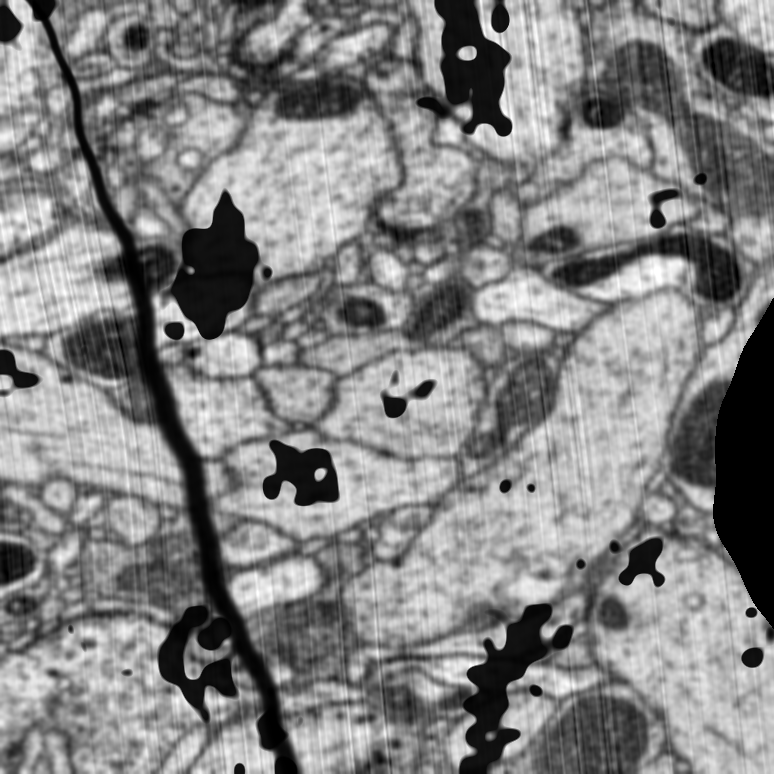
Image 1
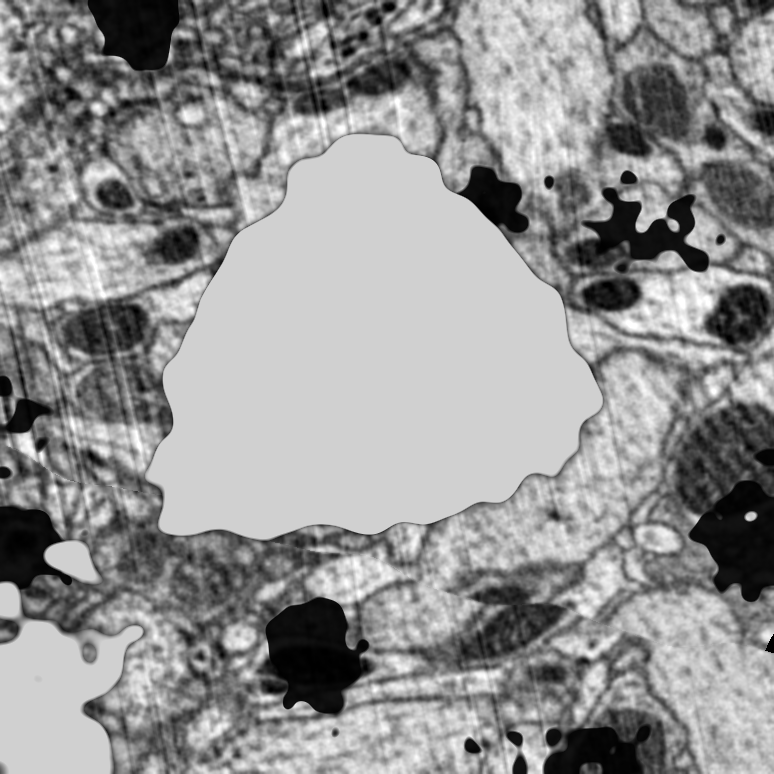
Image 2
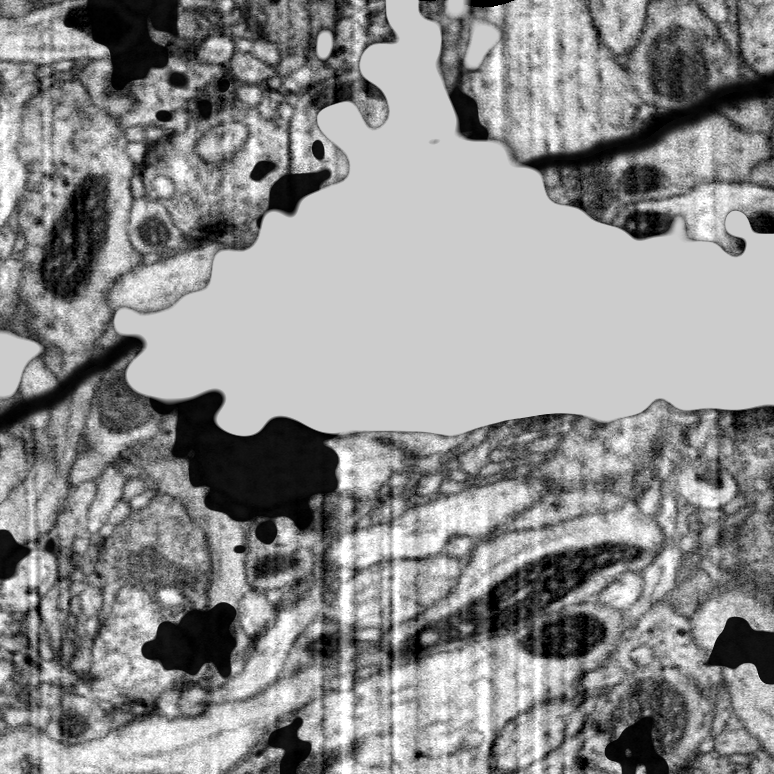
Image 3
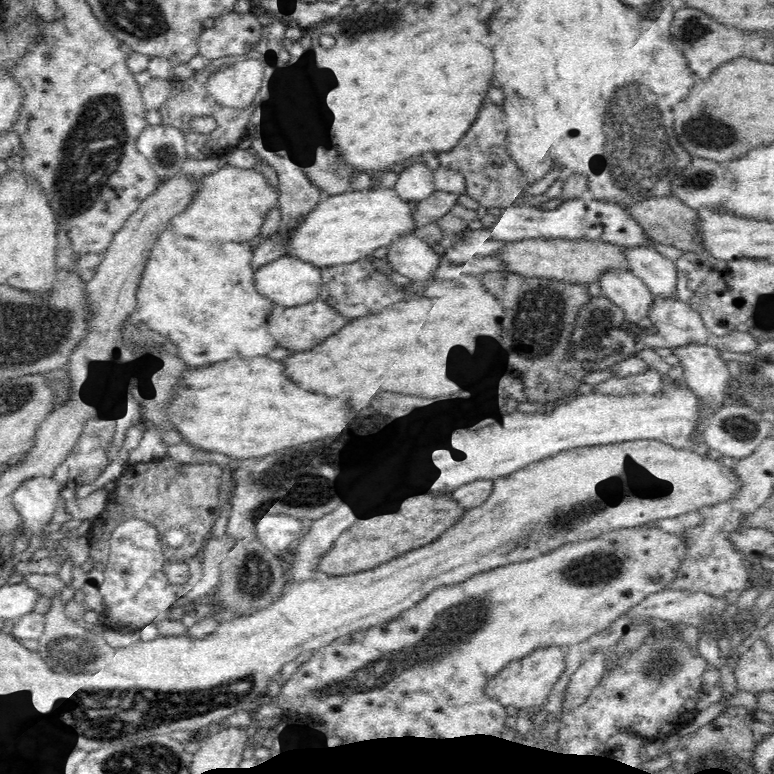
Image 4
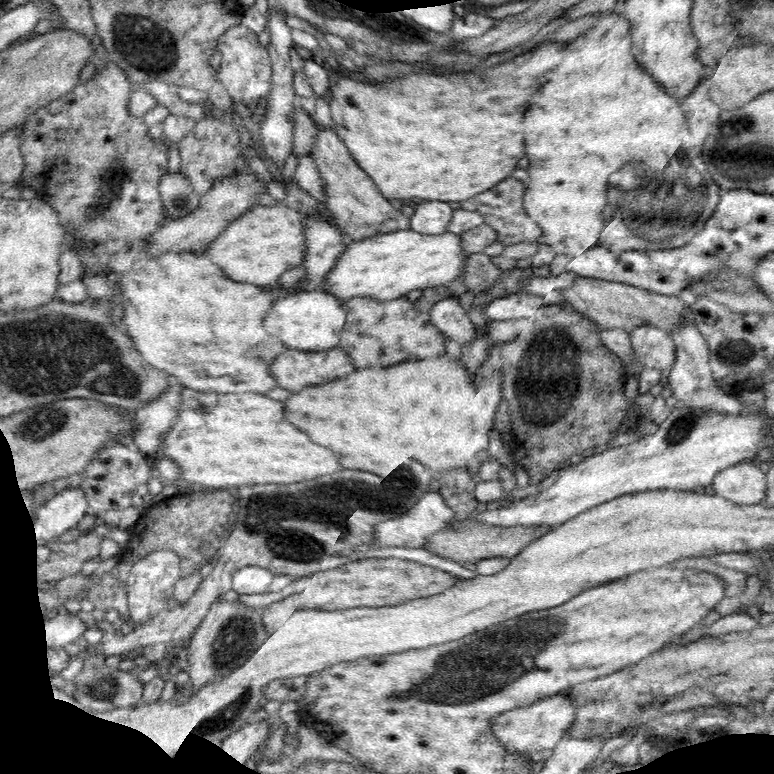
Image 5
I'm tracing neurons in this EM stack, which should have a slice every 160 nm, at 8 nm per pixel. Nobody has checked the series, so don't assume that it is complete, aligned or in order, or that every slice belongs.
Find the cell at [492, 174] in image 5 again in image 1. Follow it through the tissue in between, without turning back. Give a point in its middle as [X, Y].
[286, 198]

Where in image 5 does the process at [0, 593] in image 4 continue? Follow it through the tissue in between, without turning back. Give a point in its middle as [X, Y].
[57, 631]

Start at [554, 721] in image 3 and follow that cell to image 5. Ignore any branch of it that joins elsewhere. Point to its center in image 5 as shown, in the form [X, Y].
[538, 728]

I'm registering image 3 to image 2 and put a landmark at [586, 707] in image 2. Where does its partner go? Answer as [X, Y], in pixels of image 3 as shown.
[604, 669]

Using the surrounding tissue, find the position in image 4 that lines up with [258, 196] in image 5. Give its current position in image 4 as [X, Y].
[247, 161]

